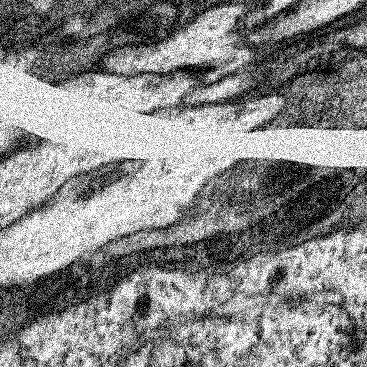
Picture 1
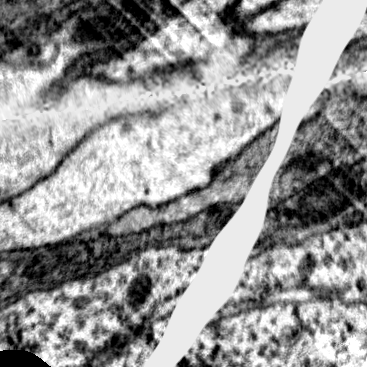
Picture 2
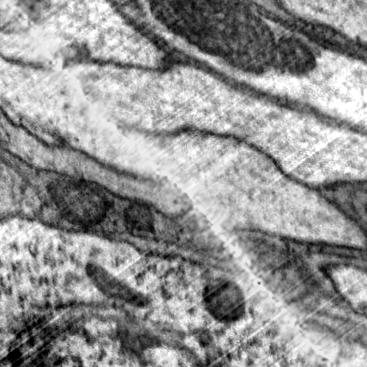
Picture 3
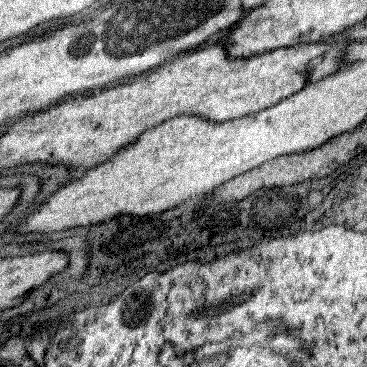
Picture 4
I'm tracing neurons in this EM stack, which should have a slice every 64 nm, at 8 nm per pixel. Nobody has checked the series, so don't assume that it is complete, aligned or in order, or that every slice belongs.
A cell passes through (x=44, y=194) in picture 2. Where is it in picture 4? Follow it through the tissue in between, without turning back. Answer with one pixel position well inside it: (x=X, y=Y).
(x=183, y=159)

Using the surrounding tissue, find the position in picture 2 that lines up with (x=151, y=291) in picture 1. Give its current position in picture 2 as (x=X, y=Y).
(x=149, y=269)

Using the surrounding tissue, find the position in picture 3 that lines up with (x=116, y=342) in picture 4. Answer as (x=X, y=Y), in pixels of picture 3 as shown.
(x=245, y=335)

